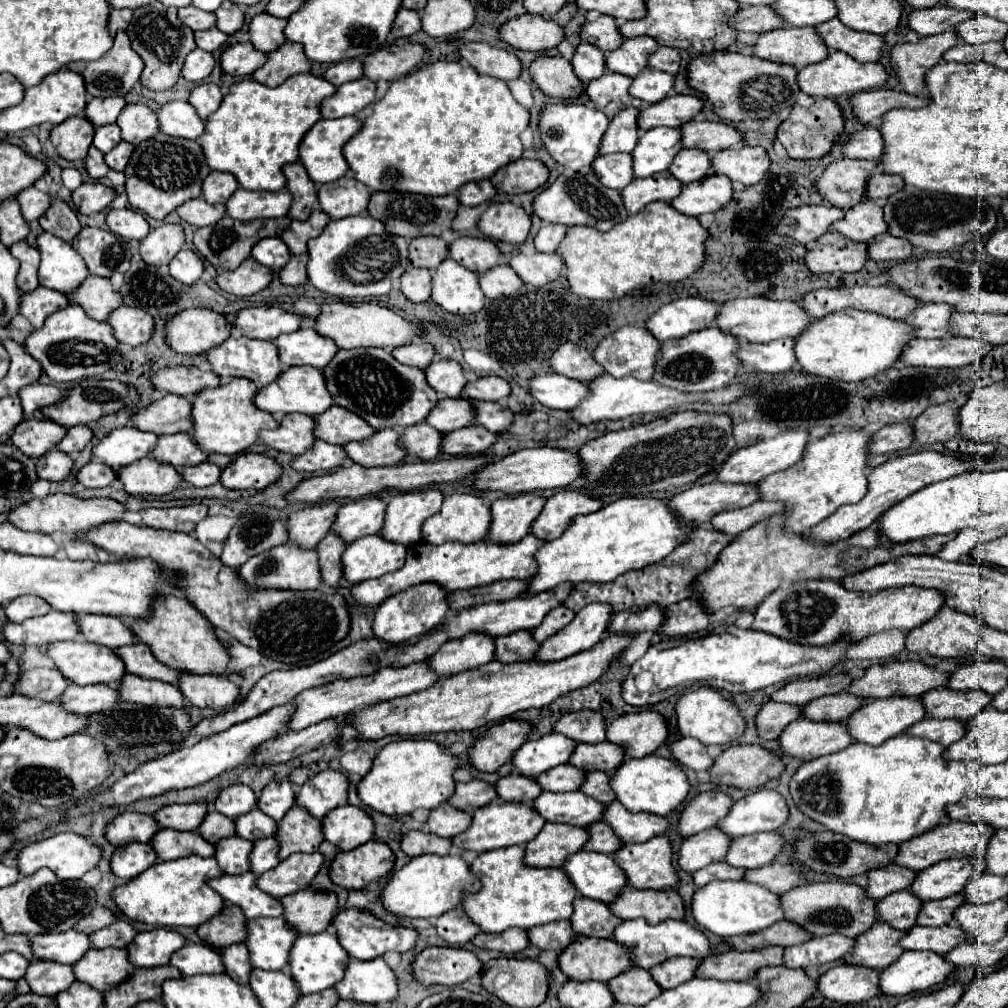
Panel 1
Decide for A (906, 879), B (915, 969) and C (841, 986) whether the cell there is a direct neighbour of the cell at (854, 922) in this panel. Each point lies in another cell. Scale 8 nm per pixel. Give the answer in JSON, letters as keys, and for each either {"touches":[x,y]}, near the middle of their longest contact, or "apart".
{"A":{"touches":[868,895]},"B":"apart","C":"apart"}

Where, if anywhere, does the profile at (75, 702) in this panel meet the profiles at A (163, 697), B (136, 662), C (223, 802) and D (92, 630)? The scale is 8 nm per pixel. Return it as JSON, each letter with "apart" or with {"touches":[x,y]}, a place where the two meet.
{"A":{"touches":[118,693]},"B":"apart","C":"apart","D":"apart"}

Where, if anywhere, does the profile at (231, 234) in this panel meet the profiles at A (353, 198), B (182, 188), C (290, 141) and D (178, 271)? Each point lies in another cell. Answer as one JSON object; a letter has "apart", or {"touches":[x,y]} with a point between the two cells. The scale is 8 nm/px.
{"A":"apart","B":"apart","C":"apart","D":{"touches":[198,252]}}

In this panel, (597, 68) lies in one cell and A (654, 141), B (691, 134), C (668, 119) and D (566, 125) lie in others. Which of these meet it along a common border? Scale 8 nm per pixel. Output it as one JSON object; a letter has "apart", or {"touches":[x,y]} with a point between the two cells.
{"A":"apart","B":"apart","C":"apart","D":"apart"}

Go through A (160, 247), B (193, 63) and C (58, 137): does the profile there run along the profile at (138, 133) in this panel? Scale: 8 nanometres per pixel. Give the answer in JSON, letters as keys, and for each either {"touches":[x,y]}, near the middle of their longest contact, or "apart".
{"A":"apart","B":"apart","C":"apart"}

